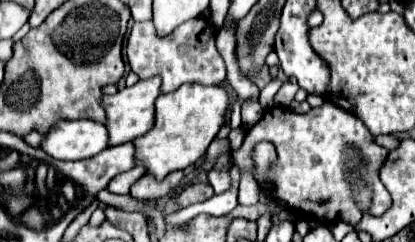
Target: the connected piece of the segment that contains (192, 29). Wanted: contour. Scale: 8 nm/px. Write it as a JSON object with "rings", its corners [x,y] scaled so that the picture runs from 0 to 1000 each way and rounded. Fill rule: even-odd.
{"rings":[[[463,74],[429,107],[410,149],[386,157],[371,132],[371,99],[361,83],[328,91],[318,107],[318,132],[308,149],[304,182],[304,231],[313,256],[313,281],[323,306],[333,306],[337,331],[386,314],[390,355],[386,380],[405,388],[429,372],[439,347],[530,347],[545,322],[545,273],[530,240],[530,215],[520,207],[520,132],[511,124],[506,91],[492,74]]]}

